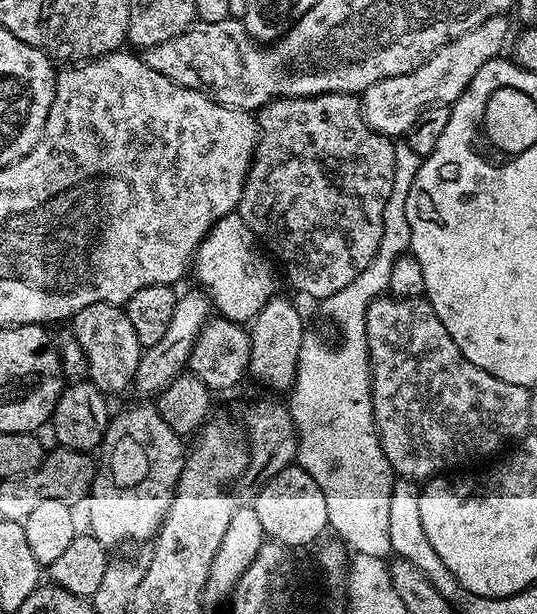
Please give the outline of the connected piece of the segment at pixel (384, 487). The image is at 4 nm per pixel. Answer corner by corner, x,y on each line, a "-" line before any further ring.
404,142
394,143
393,149
395,150
395,186
391,186
391,198
387,198
387,206
383,206
383,238
379,238
379,254
375,254
375,258
371,258
371,263
367,265
367,270
363,270
363,274
359,274
359,278
355,278
355,282
351,282
351,286
343,286
343,290
339,290
339,294
331,294
326,300
320,301
319,308
322,308
333,319
333,324
337,327
338,334
341,335
341,341
338,342
337,348
332,348
331,345
325,344
323,337
316,336
313,330
306,331
303,338
303,346
299,350
297,377
287,396
287,407
291,418
295,422
295,430
297,431
296,463
303,470
307,470
307,474
311,474
311,478
315,478
315,482
319,482
319,490
323,490
323,498
327,498
329,528
332,531
337,531
334,532
336,537
352,549
354,553
371,554
372,556
380,556
382,558
388,557
393,550
391,546
391,534
387,531
387,525
391,510
391,490
393,489
395,473
391,462
387,462
387,454
383,454
383,446
381,445
381,439
375,426
375,414
373,413
373,375
369,369
369,347
367,346
367,310
371,306
371,302
375,302
389,292
391,266
395,266
395,258
406,255
410,251
411,222
407,222
407,190
411,190
411,182
415,182
415,174
419,170
422,161
422,157
417,156
415,150
411,150
411,146
407,146

